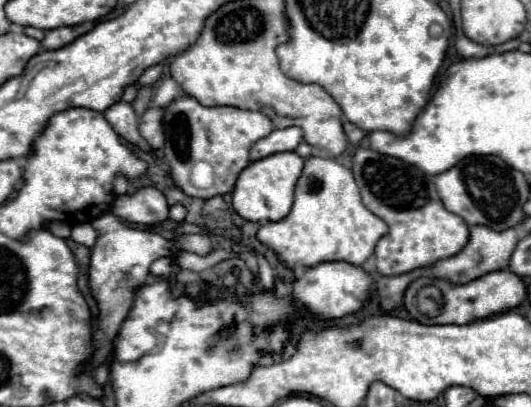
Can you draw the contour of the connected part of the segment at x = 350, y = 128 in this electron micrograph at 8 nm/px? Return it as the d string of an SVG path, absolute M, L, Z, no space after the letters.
M345 120L345 124L343 124L343 128L345 128L345 134L347 134L349 142L351 142L351 144L355 144L355 146L359 146L359 142L367 136L367 132L365 132L365 130L357 128L355 124L351 124L351 122L347 122L347 120Z

